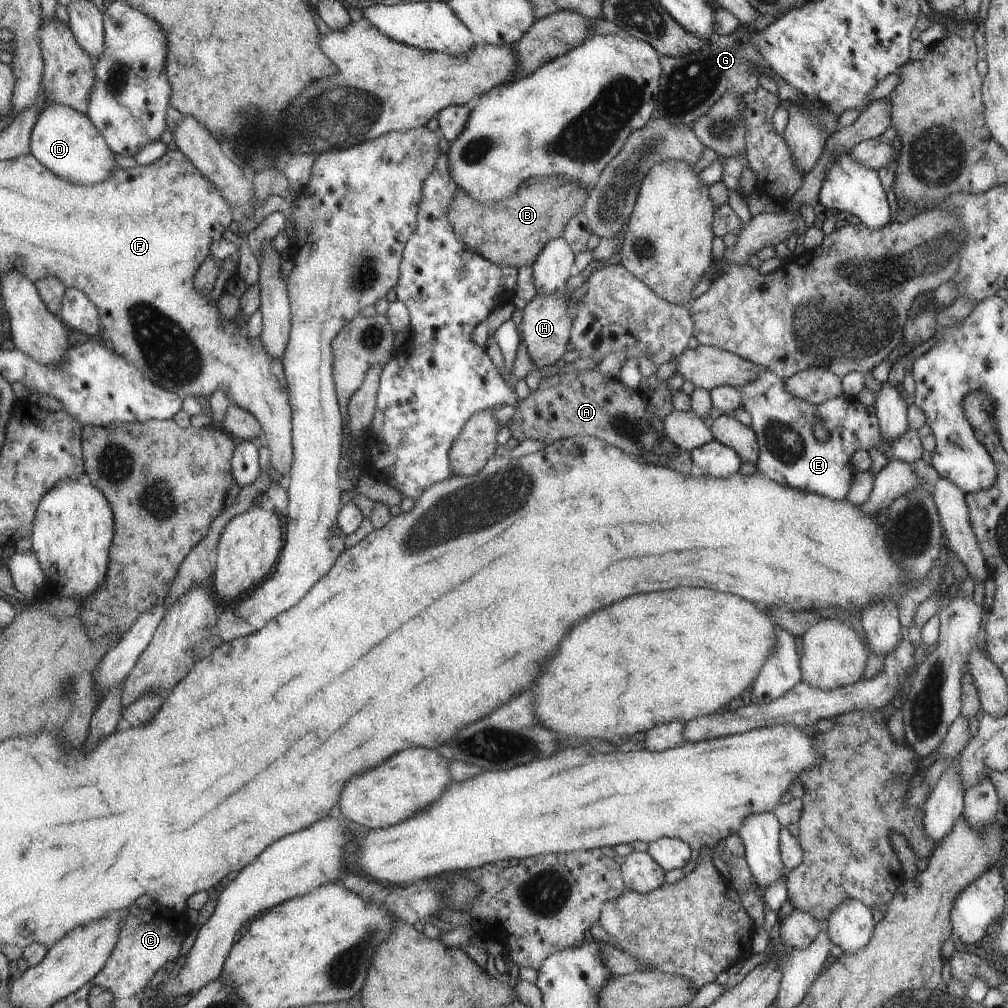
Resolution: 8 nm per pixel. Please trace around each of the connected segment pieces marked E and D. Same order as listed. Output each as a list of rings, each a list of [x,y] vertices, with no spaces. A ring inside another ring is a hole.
[[[762,370],[755,380],[737,390],[741,397],[741,407],[751,416],[750,426],[759,443],[755,468],[768,479],[782,485],[840,501],[845,498],[851,486],[851,478],[856,473],[850,461],[856,450],[867,450],[873,446],[885,457],[906,463],[921,456],[923,448],[915,429],[908,428],[891,442],[884,441],[874,405],[863,407],[857,397],[841,393],[818,405],[812,405],[795,398],[787,390],[784,379],[769,370]],[[815,420],[820,420],[828,429],[829,439],[825,442],[813,437],[811,427]]]
[[[60,104],[47,107],[32,130],[32,154],[45,168],[70,183],[94,187],[114,177],[117,156],[104,134],[86,114]]]

